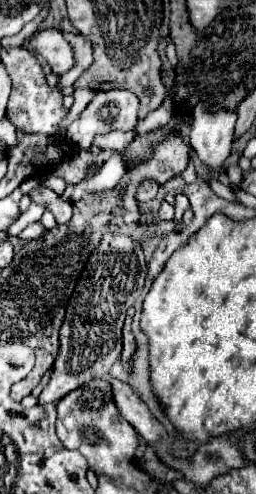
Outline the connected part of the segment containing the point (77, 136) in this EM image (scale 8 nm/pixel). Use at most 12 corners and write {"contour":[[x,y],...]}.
{"contour":[[98,91],[68,127],[74,151],[96,135],[134,131],[138,97]]}

